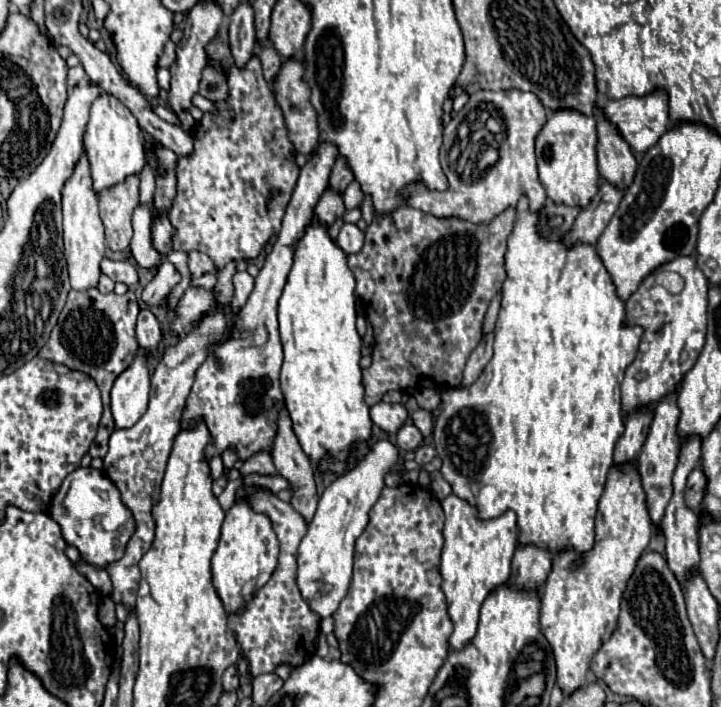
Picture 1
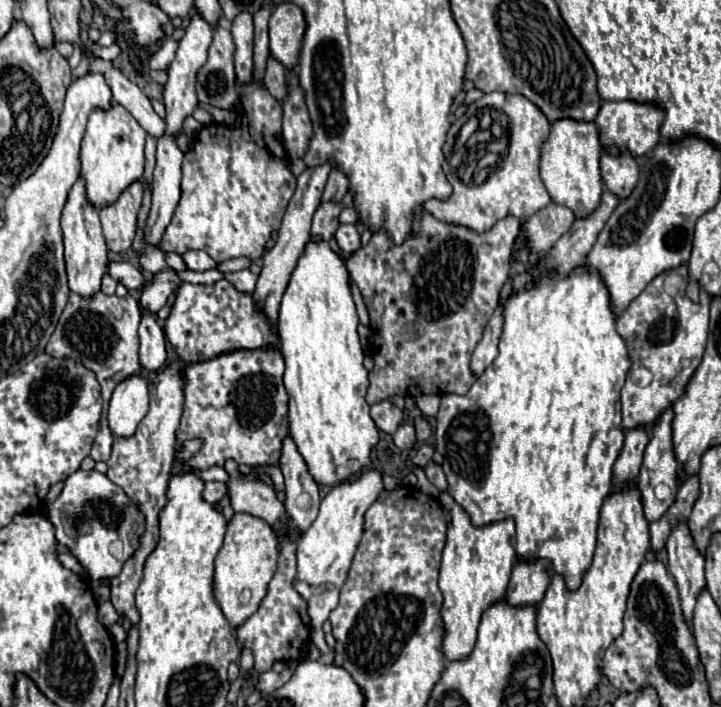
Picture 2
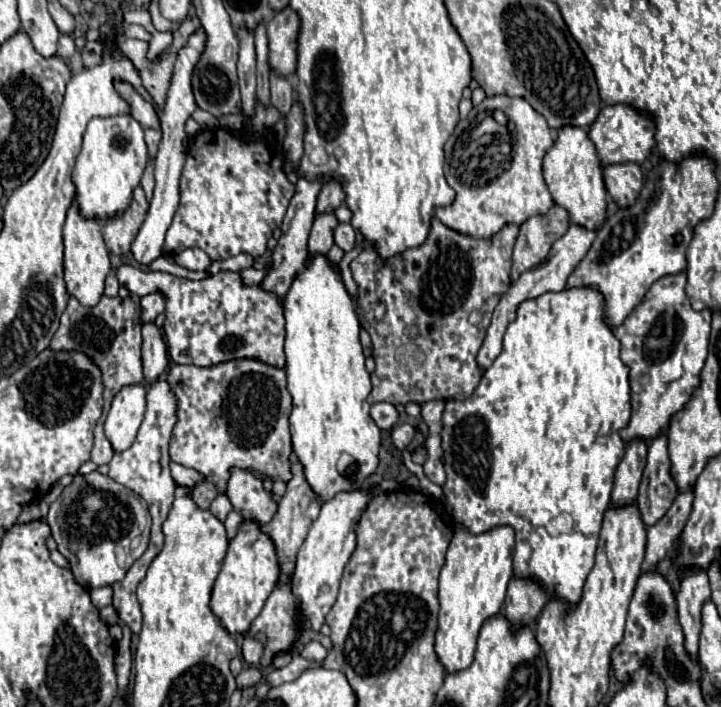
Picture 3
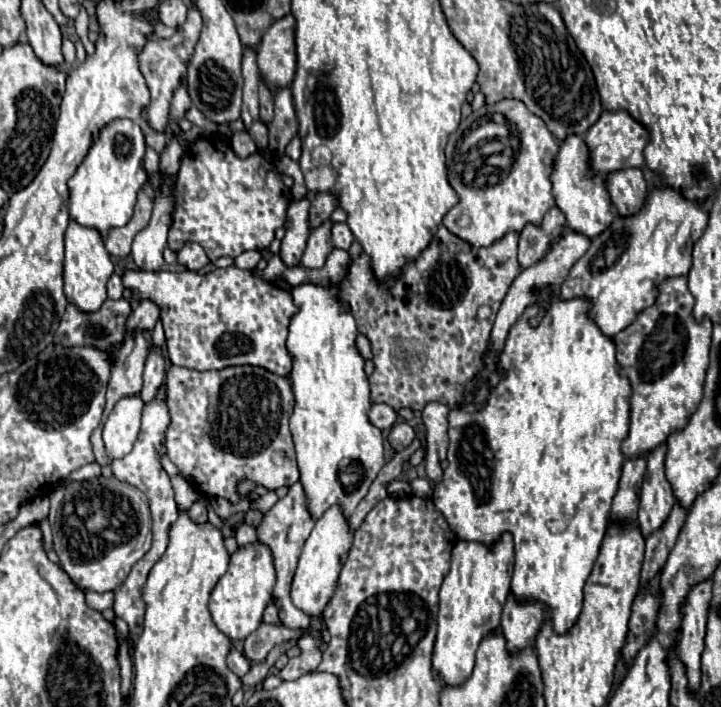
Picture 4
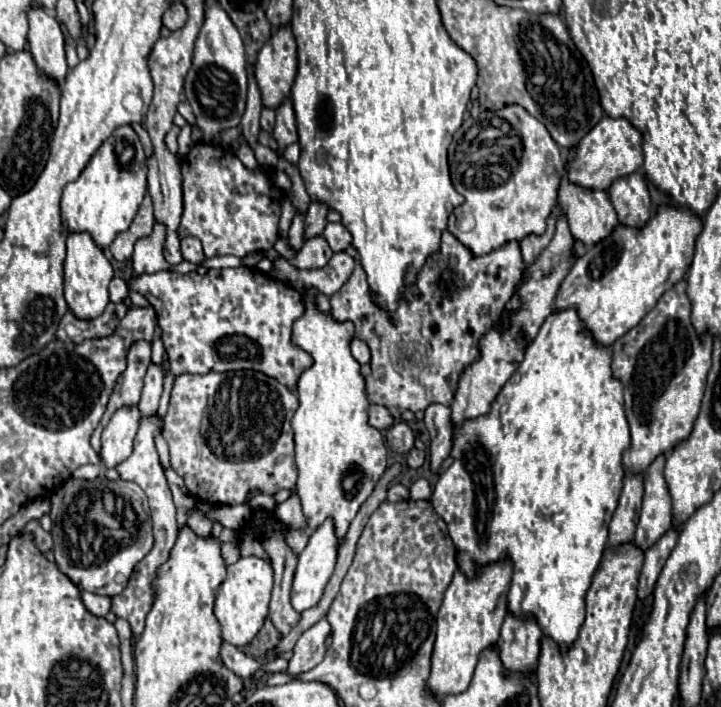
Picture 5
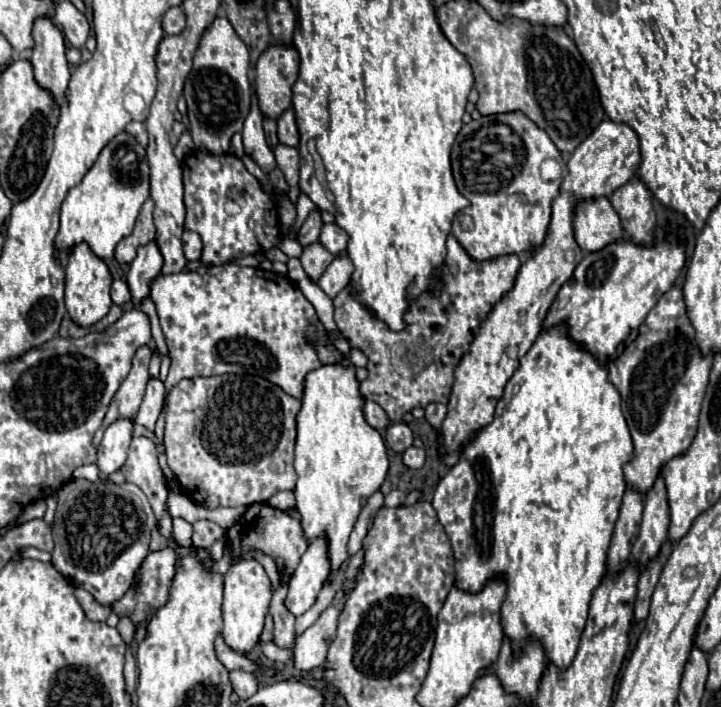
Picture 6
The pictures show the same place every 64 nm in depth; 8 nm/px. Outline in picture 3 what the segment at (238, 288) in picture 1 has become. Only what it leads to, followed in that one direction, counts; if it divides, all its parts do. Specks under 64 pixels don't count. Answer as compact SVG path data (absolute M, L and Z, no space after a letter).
M248 268L248 270L240 272L240 276L242 276L242 280L244 280L246 284L260 284L260 282L264 280L264 276L266 276L266 274L268 274L268 268L264 268L264 270Z

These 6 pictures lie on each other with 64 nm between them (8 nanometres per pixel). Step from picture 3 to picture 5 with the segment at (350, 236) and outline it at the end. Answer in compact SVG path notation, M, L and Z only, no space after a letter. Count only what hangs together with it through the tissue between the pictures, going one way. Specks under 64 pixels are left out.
M328 224L324 228L322 236L324 236L324 240L330 244L330 248L334 252L344 252L352 244L352 236L342 224Z

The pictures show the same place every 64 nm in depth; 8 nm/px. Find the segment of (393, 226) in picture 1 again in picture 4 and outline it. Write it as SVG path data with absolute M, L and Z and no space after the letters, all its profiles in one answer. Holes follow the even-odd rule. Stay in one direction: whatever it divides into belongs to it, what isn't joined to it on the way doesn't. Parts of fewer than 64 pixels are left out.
M444 226L438 228L438 234L434 236L432 244L420 254L420 258L404 266L398 282L390 292L386 292L374 278L366 254L360 254L356 260L352 260L348 278L340 284L340 300L344 300L352 316L356 316L358 332L364 334L372 344L374 372L368 378L372 392L370 400L376 404L384 402L396 412L400 408L424 410L428 402L442 402L454 408L462 400L466 388L476 388L474 378L484 364L482 354L488 346L492 320L496 320L496 312L500 310L500 304L508 294L512 280L516 280L520 272L522 266L518 262L518 234L506 234L500 242L488 248L474 248L448 232ZM482 308L488 308L488 316L480 316ZM396 364L406 366L398 368Z

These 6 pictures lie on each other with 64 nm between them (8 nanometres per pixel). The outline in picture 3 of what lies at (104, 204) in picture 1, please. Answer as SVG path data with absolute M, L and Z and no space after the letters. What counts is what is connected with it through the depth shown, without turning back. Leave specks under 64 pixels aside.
M138 186L134 190L134 202L124 212L124 216L110 218L102 224L106 248L118 256L124 256L126 252L130 252L130 244L136 238L140 226L144 224L146 214L148 214L148 200L146 200L142 186Z

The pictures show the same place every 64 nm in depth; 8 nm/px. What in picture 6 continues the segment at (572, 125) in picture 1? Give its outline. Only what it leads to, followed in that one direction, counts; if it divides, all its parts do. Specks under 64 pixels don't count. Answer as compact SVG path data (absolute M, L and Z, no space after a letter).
M608 198L586 200L574 212L574 236L582 250L598 252L600 248L622 240L624 230Z

